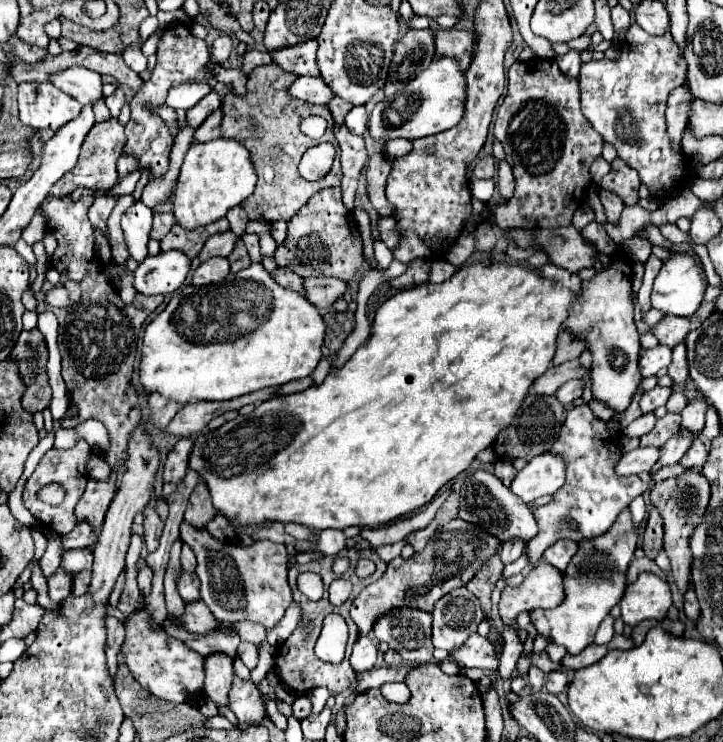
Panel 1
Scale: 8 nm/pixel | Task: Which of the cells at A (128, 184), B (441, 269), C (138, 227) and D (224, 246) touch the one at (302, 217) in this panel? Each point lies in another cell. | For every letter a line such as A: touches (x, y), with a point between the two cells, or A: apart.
A: apart
B: apart
C: apart
D: apart

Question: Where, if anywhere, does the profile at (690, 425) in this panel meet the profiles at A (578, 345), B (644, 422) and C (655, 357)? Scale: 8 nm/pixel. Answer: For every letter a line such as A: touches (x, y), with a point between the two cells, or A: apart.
A: apart
B: apart
C: apart

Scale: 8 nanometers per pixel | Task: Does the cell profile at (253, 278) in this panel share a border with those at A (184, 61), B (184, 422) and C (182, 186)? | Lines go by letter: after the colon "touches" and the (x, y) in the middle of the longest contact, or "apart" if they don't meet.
A: apart
B: touches (245, 394)
C: apart

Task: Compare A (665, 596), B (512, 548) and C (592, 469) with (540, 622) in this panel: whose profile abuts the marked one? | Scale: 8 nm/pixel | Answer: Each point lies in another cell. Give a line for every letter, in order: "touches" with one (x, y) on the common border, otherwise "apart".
A: touches (623, 593)
B: apart
C: touches (610, 526)

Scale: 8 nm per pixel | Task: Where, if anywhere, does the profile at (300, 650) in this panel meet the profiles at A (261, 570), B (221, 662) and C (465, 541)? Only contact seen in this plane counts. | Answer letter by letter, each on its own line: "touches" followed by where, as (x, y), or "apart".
A: touches (289, 584)
B: apart
C: touches (357, 595)

